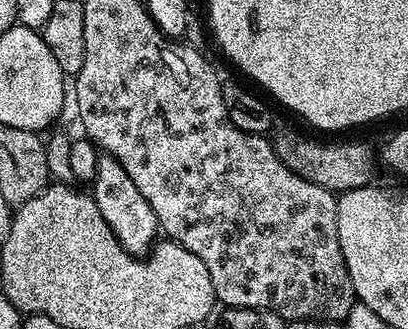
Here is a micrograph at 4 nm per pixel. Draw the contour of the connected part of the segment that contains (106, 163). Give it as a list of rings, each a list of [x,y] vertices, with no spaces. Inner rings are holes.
[[[101,155],[97,162],[97,174],[90,188],[91,195],[100,214],[113,234],[120,240],[121,247],[134,257],[147,257],[157,241],[160,227],[156,214],[141,195],[128,172],[110,155]]]

